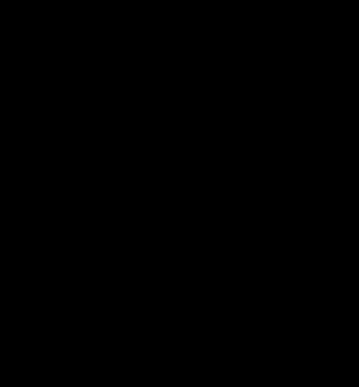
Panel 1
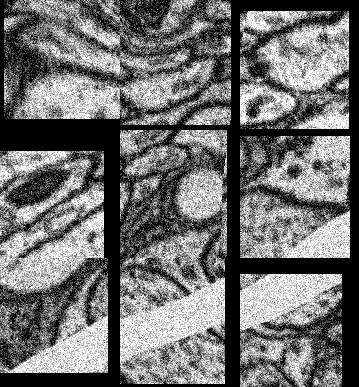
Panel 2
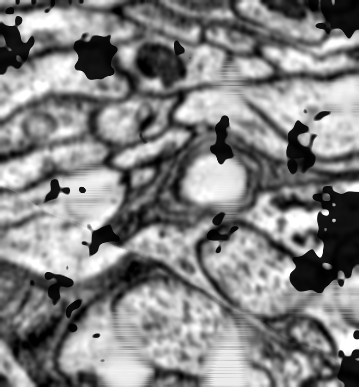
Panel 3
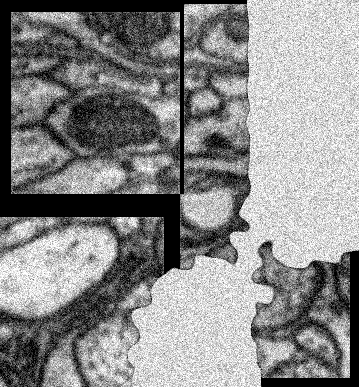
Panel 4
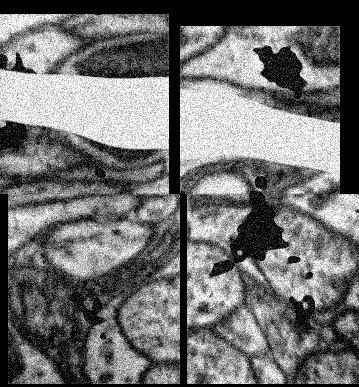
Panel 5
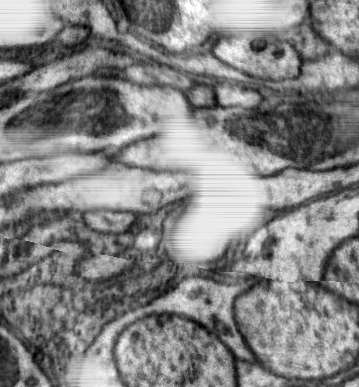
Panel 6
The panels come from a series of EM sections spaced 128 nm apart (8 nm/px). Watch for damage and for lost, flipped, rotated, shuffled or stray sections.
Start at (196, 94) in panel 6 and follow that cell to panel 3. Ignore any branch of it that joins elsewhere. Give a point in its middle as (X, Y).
(246, 68)

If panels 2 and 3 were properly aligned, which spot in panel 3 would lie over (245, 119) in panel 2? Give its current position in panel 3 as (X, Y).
(259, 148)

